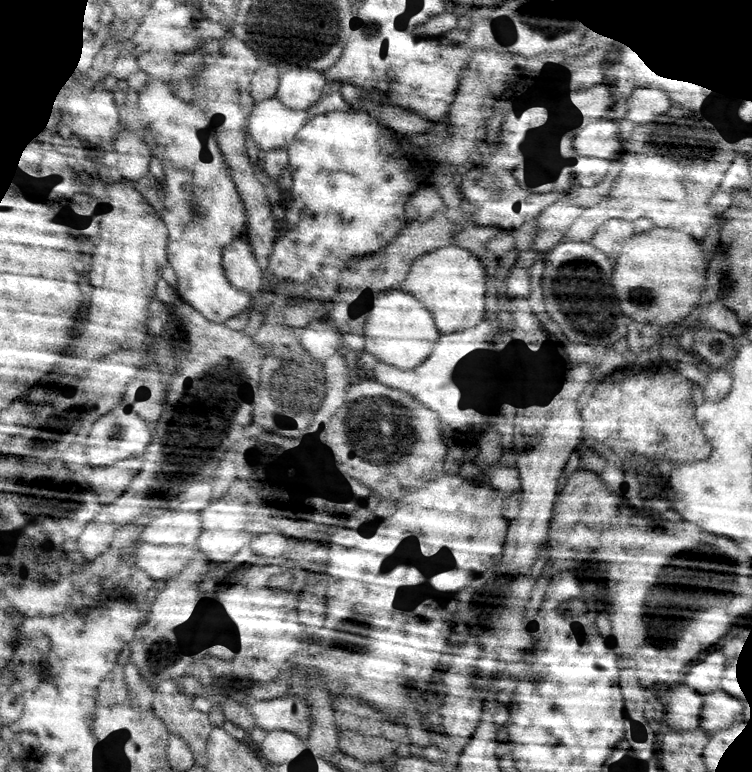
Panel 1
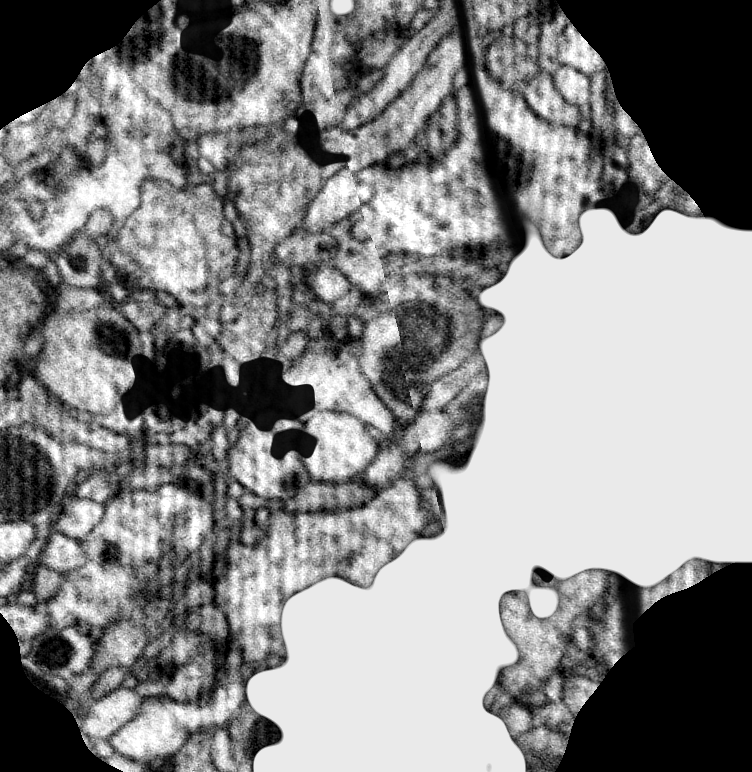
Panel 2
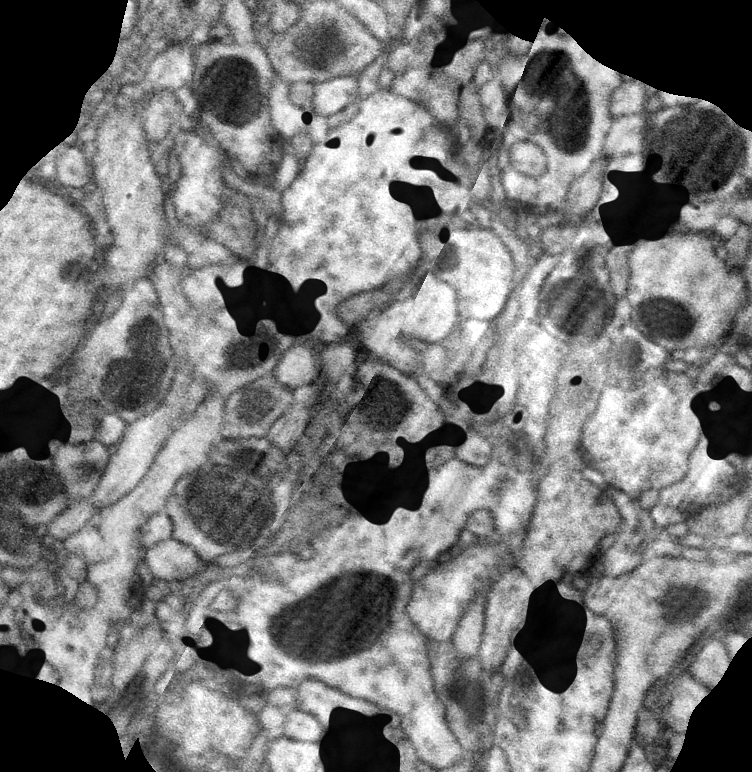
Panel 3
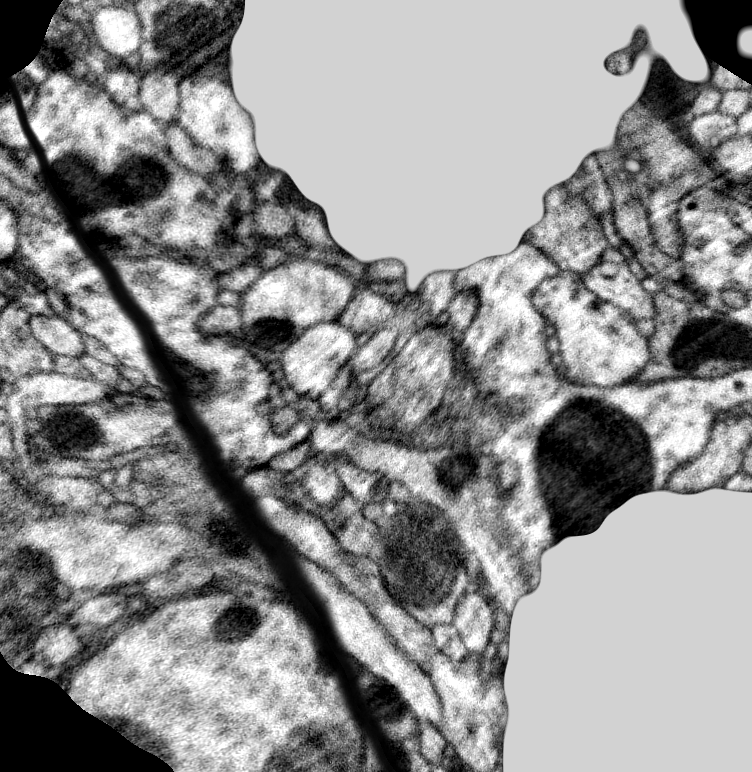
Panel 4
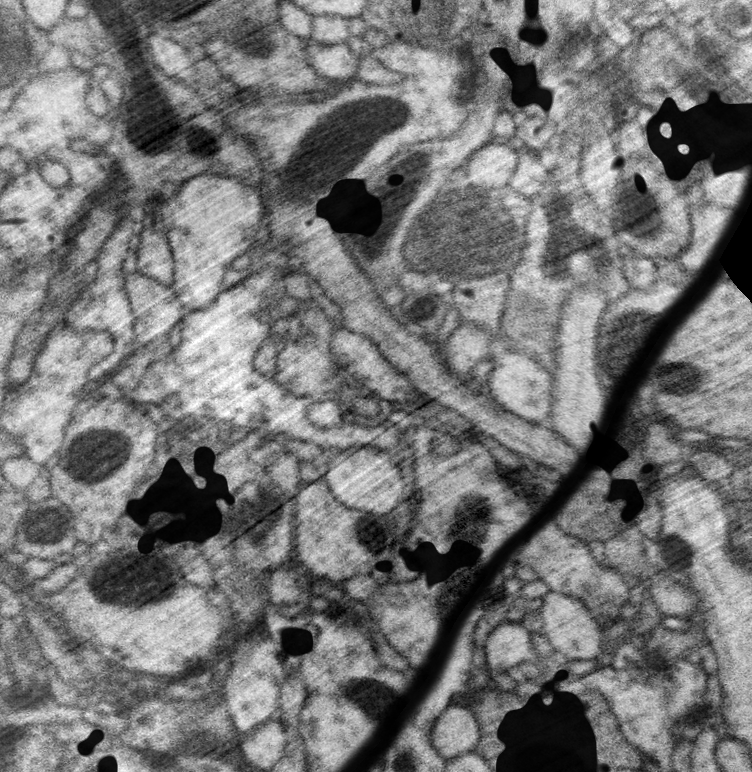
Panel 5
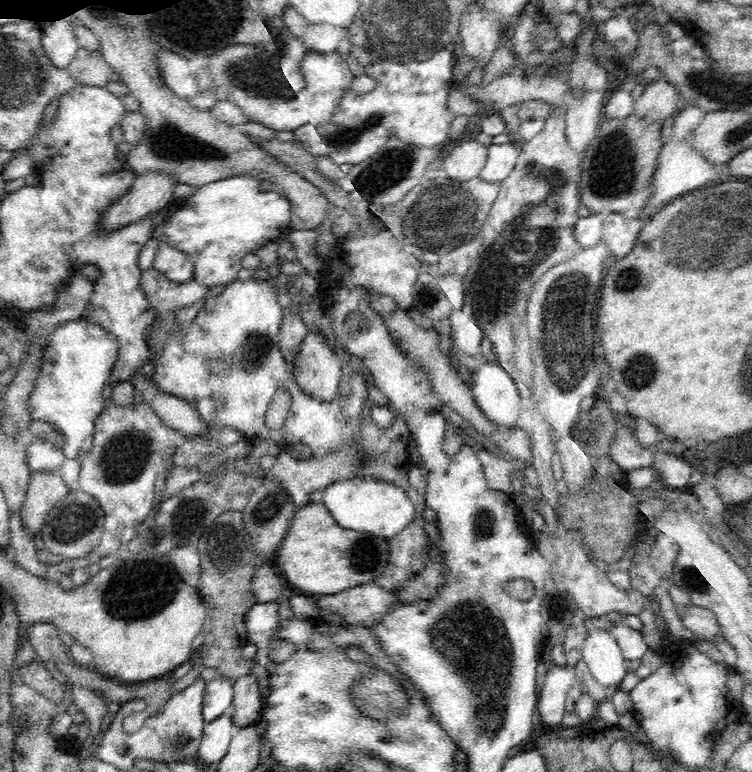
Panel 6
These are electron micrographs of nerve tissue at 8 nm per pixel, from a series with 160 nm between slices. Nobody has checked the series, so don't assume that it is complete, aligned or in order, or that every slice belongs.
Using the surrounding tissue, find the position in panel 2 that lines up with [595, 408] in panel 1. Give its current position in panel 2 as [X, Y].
[212, 279]

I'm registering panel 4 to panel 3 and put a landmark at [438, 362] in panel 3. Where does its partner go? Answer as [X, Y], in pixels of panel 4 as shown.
[375, 344]

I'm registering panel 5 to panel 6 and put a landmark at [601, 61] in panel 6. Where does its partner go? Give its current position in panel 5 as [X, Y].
[611, 75]

